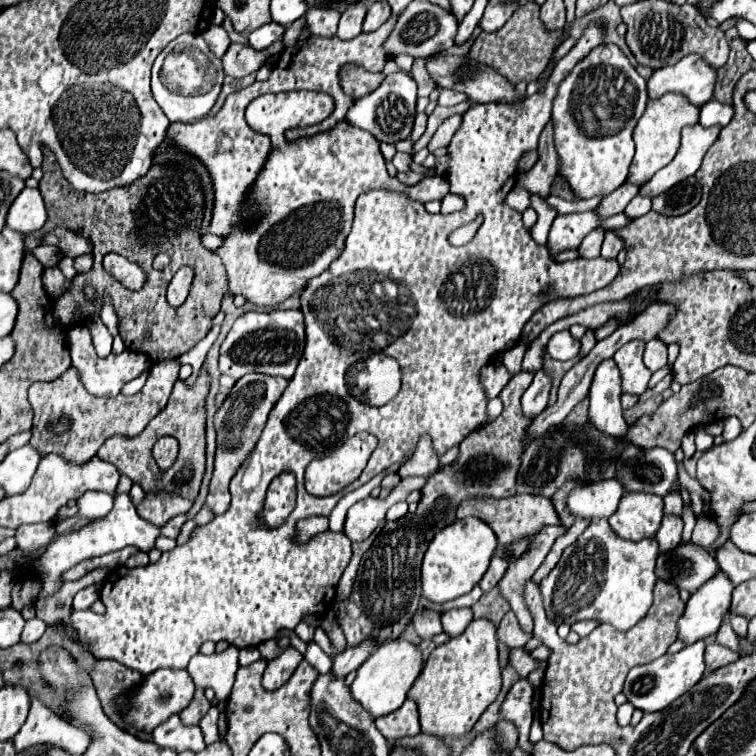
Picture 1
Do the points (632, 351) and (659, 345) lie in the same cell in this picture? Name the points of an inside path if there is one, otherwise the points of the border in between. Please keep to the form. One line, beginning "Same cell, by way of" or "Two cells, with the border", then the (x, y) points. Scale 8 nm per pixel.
Two cells, with the border (646, 343), (646, 348), (644, 351), (644, 363), (645, 366), (647, 366), (647, 368), (649, 368), (649, 370), (651, 370), (651, 372), (654, 373)

